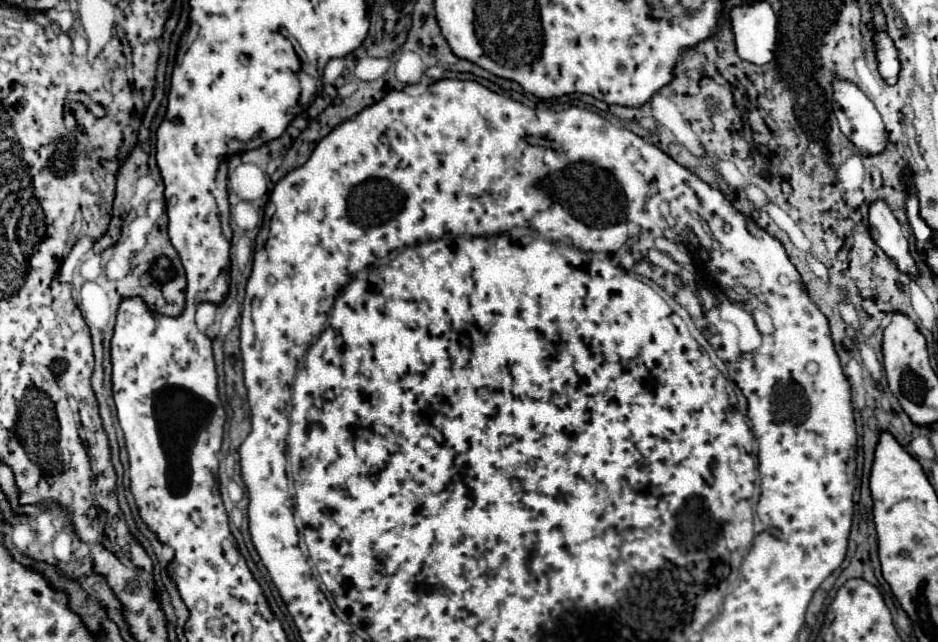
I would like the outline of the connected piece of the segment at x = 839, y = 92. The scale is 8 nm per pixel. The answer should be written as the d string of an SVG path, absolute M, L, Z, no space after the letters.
M835 80L835 94L833 94L833 112L839 120L841 132L857 146L857 150L863 156L877 156L881 152L885 152L887 142L889 142L889 134L885 130L885 124L877 112L877 108L873 106L873 102L851 82L839 82Z

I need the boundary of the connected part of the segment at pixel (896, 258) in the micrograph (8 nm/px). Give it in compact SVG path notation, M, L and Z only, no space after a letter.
M885 202L871 204L869 224L875 244L893 260L899 272L907 276L919 276L919 268L915 266L915 260L909 256L909 246L903 236L903 228L895 220L895 216L891 214Z

